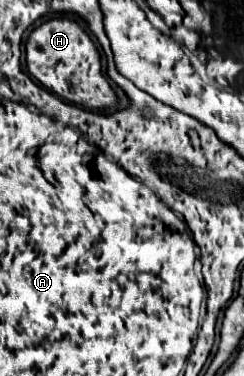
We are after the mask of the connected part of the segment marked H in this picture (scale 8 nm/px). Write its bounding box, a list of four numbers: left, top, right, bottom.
[25,19,117,109]

